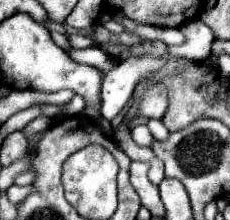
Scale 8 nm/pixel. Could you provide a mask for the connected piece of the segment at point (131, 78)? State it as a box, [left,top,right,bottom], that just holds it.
[101,58,163,120]

